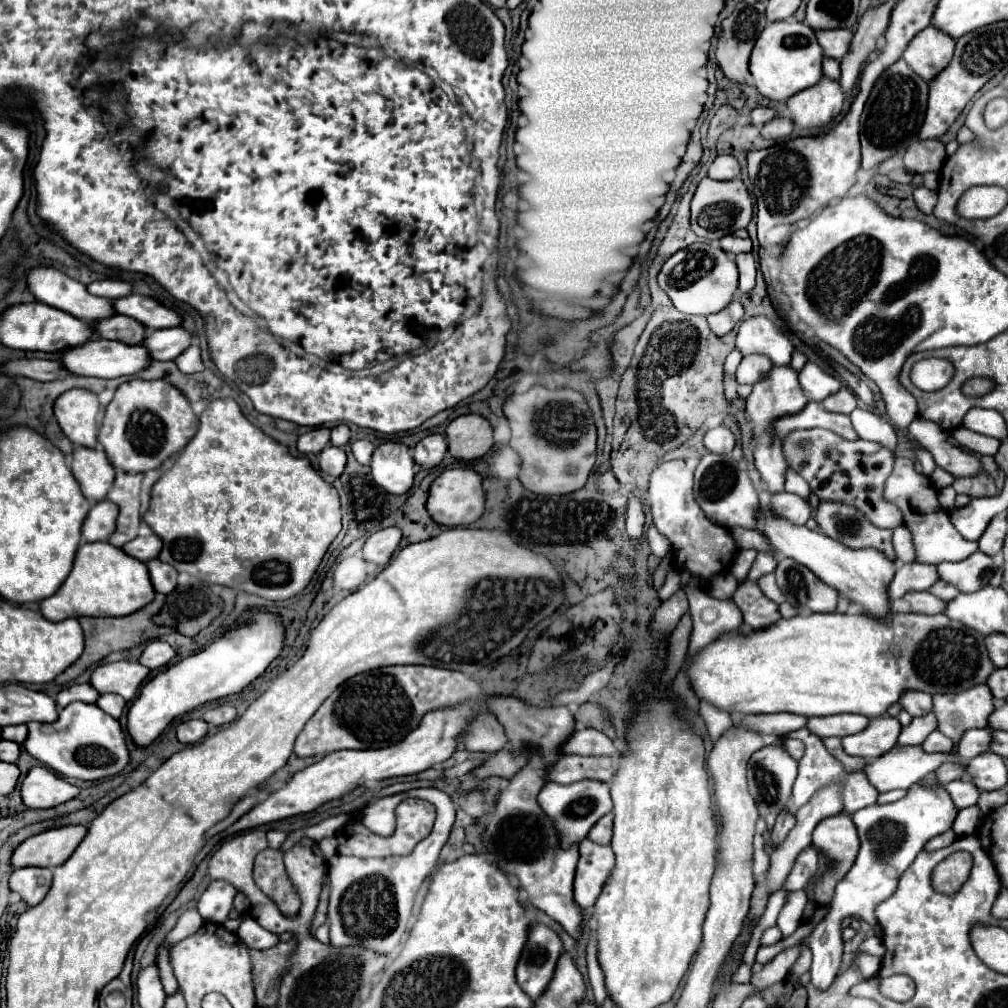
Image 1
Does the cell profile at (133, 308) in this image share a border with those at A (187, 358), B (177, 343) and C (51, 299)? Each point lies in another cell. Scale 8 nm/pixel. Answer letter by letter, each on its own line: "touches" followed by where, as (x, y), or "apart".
A: apart
B: touches (162, 328)
C: touches (111, 307)

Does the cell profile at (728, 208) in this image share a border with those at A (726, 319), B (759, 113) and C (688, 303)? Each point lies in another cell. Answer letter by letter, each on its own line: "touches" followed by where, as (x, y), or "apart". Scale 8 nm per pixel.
A: apart
B: apart
C: touches (709, 240)

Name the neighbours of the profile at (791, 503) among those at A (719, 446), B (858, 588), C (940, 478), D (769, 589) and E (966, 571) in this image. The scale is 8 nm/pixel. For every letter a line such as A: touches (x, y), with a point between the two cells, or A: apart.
A: apart
B: touches (785, 517)
C: apart
D: apart
E: apart

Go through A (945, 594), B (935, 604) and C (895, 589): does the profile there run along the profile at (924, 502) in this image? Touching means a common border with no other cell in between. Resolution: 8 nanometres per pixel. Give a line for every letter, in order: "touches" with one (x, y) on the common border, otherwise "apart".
A: apart
B: apart
C: touches (925, 563)

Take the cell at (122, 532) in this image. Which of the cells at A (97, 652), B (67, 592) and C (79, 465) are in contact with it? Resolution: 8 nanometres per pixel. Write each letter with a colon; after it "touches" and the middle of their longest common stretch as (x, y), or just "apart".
A: apart
B: touches (113, 545)
C: touches (110, 488)

